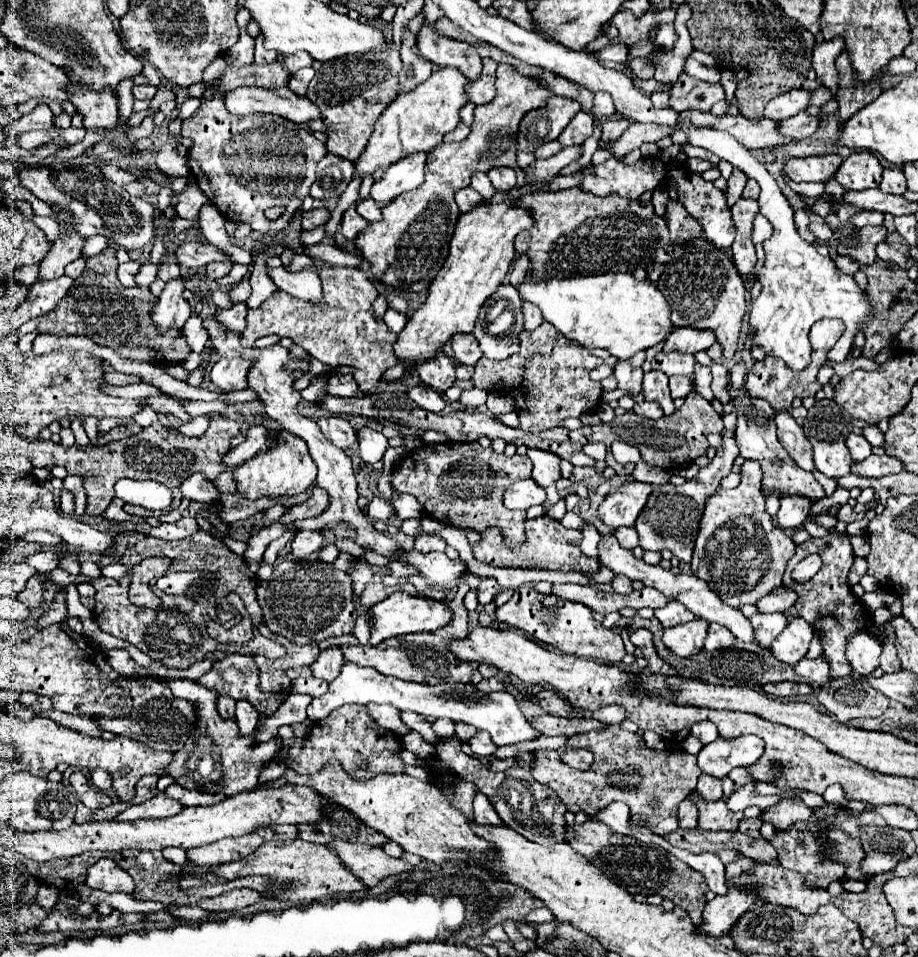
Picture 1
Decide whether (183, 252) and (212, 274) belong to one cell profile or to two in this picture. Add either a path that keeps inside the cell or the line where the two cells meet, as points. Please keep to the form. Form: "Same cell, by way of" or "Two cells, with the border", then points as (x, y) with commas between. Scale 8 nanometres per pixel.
Two cells, with the border (202, 270), (204, 267), (207, 267), (209, 264), (211, 264), (211, 262), (214, 261), (232, 261)

